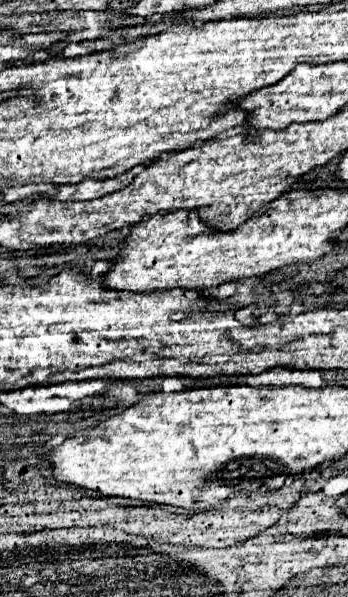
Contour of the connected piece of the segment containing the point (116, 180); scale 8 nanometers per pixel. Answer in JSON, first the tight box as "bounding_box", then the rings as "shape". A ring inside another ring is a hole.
{"bounding_box":[54,170,136,202],"shape":[[[128,170],[128,172],[124,172],[120,176],[114,176],[114,178],[108,178],[108,180],[82,180],[80,184],[74,184],[74,186],[72,184],[70,186],[60,186],[58,196],[54,196],[54,198],[60,200],[60,202],[66,202],[66,200],[94,200],[94,198],[100,198],[100,196],[106,196],[114,190],[124,188],[134,178],[136,178],[136,172]]]}

